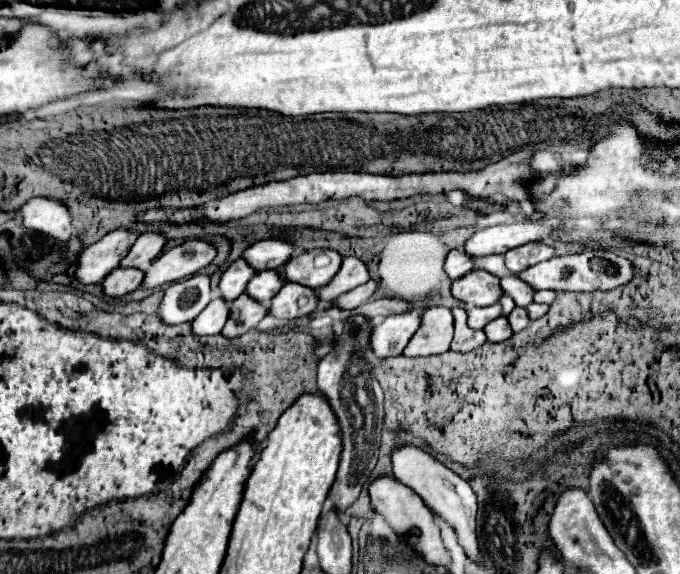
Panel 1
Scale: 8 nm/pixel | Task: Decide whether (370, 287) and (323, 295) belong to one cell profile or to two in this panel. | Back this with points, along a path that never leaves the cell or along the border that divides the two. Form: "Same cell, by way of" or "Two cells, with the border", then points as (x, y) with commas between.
Two cells, with the border (330, 302), (338, 298), (340, 294), (348, 292), (348, 290), (356, 288), (356, 286), (365, 284), (366, 282), (369, 282), (371, 279)

